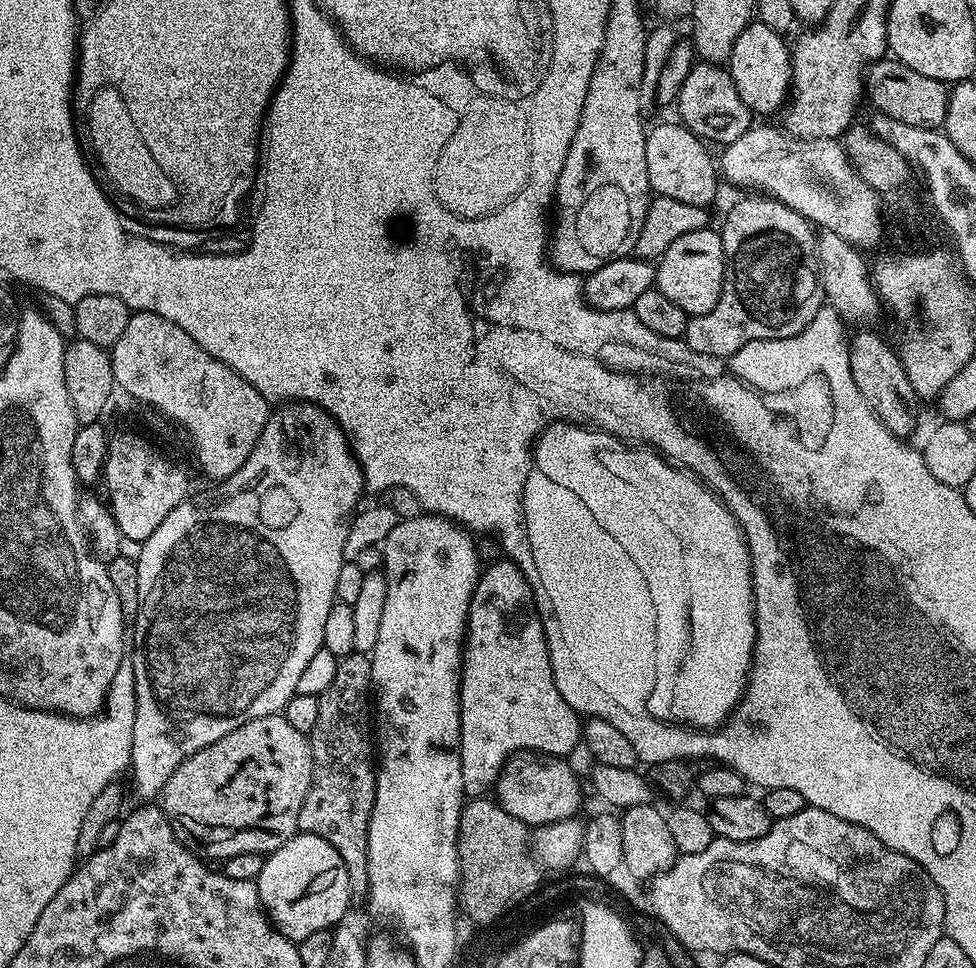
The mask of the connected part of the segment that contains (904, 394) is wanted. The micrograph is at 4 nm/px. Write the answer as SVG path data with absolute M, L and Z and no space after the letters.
M876 332L851 333L848 340L848 357L850 358L850 374L854 374L854 382L872 413L879 418L882 426L890 430L890 434L901 438L916 428L916 416L912 407L918 404L918 397L914 386L910 386L910 378L902 366L899 353L892 348Z

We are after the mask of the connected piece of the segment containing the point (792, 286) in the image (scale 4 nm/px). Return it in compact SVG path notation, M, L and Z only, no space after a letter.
M764 194L745 196L748 197L729 210L720 232L724 247L724 285L718 306L714 306L710 314L691 317L682 337L690 350L698 354L733 356L750 342L790 338L816 317L826 300L820 287L818 232L812 221L778 199Z

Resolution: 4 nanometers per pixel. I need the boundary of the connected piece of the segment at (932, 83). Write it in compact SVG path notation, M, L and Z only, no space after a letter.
M881 58L868 65L864 91L867 99L872 99L873 109L877 113L898 119L909 126L939 129L946 118L949 85L934 78L926 78L926 74L910 70L910 66L895 58Z

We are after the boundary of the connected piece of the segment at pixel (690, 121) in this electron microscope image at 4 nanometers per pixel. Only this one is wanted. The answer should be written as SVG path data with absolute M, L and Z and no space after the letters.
M696 62L682 83L681 92L675 100L674 108L680 111L679 123L689 128L701 140L711 142L713 145L716 143L720 144L719 146L727 146L738 142L738 138L742 138L742 134L746 134L754 124L754 113L746 106L746 102L742 102L742 98L738 98L738 90L734 86L727 67L718 64Z

